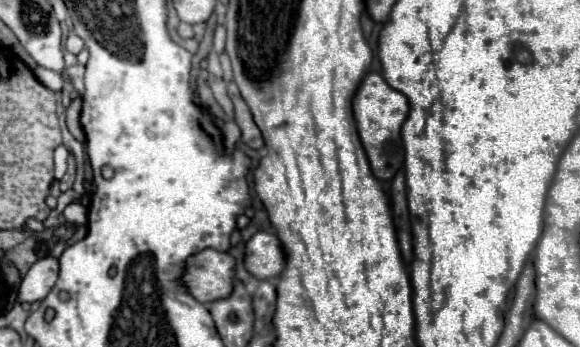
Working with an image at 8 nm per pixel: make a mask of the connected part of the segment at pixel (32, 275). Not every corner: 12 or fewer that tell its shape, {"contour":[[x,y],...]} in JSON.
{"contour":[[38,260],[24,276],[18,302],[44,300],[58,280],[58,260]]}

